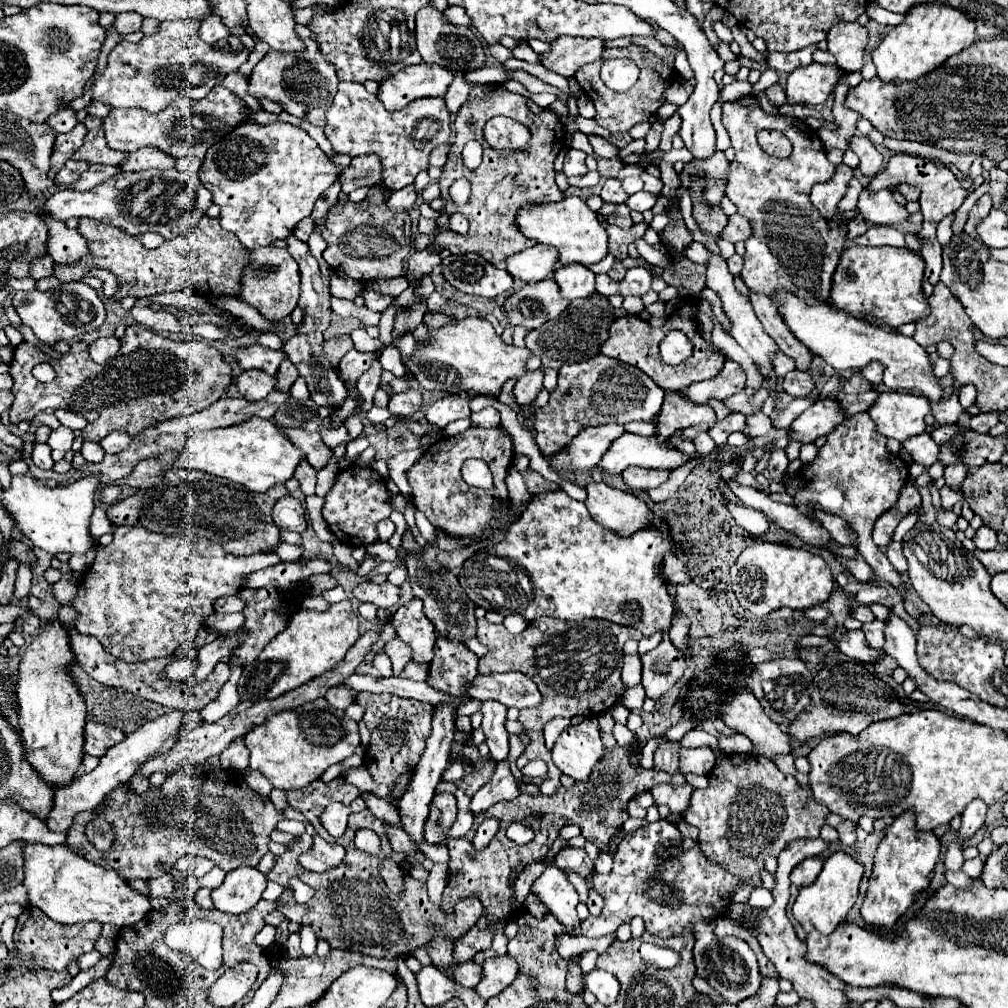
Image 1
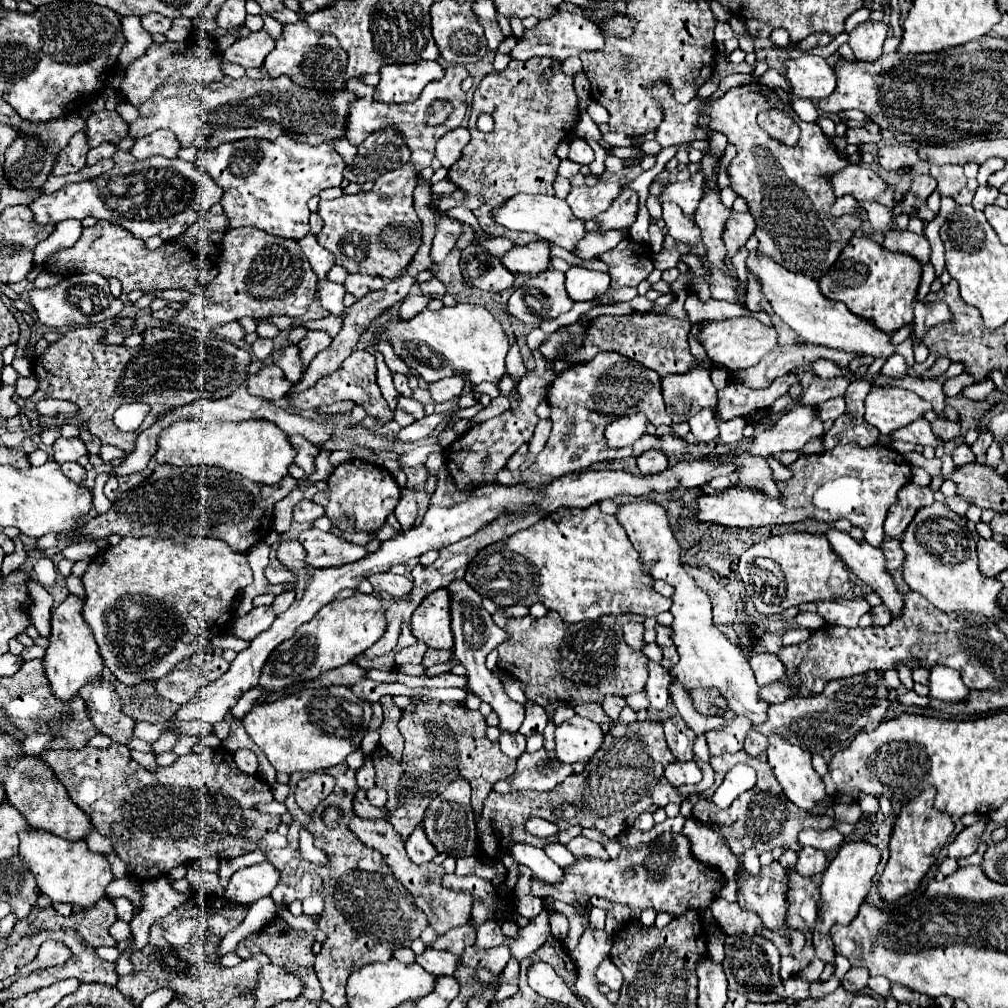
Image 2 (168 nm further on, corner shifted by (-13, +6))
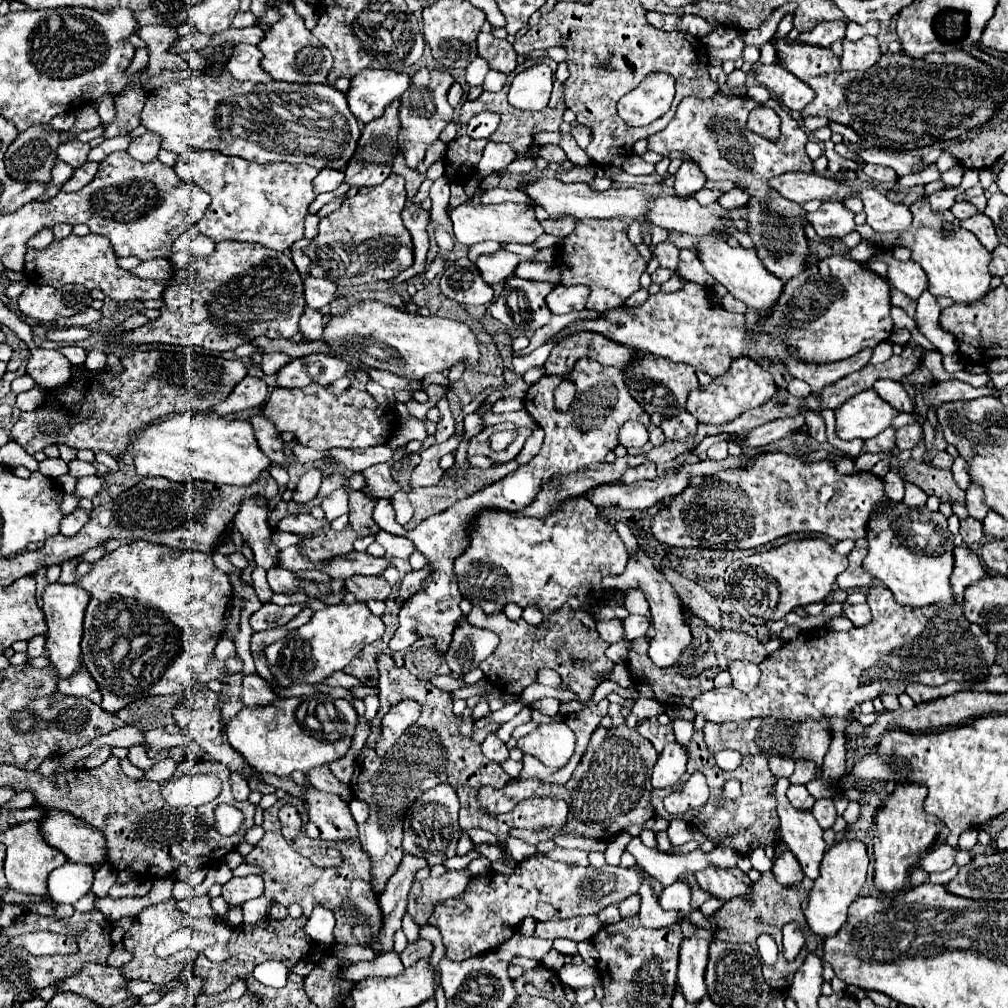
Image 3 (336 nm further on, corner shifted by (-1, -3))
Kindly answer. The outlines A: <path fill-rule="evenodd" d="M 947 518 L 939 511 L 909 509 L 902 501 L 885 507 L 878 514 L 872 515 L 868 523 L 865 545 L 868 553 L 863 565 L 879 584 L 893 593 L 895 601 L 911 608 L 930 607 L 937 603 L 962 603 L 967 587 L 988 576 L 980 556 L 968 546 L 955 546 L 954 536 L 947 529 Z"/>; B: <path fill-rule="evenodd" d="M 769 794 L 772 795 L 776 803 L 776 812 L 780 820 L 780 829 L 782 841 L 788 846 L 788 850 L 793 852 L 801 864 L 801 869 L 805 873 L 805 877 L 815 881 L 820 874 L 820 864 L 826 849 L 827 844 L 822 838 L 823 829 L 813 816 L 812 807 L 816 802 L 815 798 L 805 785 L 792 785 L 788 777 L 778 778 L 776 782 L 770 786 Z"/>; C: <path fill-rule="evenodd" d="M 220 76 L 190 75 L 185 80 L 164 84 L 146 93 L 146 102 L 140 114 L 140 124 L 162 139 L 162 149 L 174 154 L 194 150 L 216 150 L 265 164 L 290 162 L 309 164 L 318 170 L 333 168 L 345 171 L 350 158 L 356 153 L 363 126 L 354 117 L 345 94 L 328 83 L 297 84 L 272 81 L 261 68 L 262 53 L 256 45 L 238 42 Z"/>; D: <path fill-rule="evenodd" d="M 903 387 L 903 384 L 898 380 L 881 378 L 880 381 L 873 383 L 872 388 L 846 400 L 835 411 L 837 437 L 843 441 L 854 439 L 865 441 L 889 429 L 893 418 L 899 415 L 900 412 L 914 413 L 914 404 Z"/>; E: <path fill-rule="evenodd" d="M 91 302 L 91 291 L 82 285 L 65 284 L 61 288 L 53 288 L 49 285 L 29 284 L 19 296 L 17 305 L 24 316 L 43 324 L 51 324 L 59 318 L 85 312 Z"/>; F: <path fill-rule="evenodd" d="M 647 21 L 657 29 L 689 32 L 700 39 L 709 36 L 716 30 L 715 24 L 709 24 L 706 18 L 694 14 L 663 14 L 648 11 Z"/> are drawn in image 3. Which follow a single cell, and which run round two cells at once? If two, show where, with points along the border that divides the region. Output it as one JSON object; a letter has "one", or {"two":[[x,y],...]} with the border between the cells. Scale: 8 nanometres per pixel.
{"A":{"two":[[955,546],[952,549],[953,568],[949,575],[949,585],[958,602]]},"B":{"two":[[792,785],[786,792],[786,797],[797,807],[811,809]]},"C":{"two":[[225,69],[241,81],[271,81]]},"D":{"two":[[872,387],[881,398],[900,411]]},"E":"one","F":"one"}

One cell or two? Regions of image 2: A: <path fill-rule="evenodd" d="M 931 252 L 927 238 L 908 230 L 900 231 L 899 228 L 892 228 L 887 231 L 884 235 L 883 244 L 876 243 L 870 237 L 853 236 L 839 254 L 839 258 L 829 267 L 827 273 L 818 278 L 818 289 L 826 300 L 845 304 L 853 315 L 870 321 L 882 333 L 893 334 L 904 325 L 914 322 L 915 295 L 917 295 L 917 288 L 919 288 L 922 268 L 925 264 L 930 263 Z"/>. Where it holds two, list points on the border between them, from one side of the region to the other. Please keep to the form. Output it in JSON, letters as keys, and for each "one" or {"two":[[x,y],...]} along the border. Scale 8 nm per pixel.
{"A":{"two":[[881,246],[893,252],[902,252],[912,256],[922,267]]}}

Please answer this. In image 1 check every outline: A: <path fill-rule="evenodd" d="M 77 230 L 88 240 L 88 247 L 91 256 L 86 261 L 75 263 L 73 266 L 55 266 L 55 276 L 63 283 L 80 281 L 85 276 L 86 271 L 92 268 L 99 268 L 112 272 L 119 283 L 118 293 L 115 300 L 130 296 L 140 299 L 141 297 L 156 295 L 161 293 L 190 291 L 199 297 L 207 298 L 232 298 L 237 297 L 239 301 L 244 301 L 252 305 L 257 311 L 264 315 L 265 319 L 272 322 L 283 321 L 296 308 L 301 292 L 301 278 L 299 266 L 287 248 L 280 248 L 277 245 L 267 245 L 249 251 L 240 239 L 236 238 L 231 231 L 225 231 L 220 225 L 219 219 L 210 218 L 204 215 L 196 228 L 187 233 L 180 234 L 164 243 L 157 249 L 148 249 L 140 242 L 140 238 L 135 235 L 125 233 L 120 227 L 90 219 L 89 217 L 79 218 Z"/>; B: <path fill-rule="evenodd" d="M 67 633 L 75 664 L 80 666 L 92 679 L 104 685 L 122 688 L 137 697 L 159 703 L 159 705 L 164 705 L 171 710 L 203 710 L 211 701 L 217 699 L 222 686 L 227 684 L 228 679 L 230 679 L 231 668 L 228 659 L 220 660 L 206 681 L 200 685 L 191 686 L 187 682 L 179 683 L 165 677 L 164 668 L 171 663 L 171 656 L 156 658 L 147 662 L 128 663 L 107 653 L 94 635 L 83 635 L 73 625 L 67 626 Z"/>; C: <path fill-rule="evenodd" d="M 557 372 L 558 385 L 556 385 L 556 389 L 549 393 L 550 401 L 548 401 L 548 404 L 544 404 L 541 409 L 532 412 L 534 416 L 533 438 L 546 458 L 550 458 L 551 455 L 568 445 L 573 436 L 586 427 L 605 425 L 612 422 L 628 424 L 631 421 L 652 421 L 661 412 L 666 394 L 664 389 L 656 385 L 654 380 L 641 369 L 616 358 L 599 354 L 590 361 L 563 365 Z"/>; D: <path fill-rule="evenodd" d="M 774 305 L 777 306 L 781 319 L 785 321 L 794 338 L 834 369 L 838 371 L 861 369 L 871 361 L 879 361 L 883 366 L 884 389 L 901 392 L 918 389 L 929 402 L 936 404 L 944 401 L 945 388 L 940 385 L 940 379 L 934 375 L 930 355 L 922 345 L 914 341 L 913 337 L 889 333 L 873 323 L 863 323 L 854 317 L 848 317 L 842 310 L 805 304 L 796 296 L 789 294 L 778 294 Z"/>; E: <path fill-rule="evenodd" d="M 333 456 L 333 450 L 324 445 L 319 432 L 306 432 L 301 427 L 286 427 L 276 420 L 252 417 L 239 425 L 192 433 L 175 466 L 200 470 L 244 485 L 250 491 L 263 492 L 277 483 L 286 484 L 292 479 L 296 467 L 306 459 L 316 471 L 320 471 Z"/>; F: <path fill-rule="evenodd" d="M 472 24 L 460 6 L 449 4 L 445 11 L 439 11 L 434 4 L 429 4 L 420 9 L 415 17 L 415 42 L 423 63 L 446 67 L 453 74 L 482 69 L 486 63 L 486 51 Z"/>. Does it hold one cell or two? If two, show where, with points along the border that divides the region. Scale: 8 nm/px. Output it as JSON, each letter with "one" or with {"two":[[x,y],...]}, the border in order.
{"A":{"two":[[250,251],[251,264],[243,273],[242,285],[237,297]]},"B":"one","C":"one","D":"one","E":{"two":[[271,421],[303,452],[306,458]]},"F":{"two":[[443,11],[445,18],[453,24],[466,25],[472,28]]}}

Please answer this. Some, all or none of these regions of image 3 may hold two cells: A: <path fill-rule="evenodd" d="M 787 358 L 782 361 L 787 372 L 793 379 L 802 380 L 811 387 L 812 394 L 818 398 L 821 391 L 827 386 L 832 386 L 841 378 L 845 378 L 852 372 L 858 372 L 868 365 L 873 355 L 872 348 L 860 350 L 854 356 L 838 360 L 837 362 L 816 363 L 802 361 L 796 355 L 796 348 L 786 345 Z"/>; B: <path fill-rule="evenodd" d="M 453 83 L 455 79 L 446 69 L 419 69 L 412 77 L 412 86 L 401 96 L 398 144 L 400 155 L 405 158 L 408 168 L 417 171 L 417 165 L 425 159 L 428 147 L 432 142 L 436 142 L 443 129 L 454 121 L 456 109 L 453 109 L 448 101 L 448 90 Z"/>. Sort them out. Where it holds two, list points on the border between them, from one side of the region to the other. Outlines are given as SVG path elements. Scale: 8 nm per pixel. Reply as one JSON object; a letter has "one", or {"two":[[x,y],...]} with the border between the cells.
{"A":"one","B":"one"}

